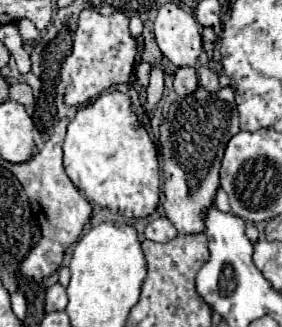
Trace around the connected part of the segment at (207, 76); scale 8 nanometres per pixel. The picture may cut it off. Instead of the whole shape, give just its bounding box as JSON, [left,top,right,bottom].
[198,65,220,91]

